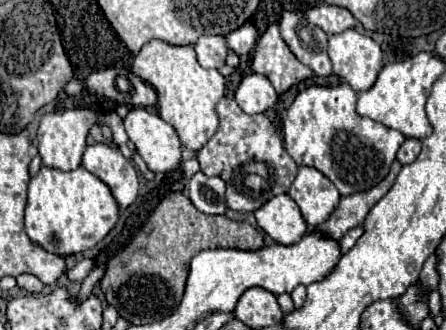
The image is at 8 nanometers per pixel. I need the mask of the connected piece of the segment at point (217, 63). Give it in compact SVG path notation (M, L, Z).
M200 36L194 44L194 50L198 54L198 62L202 68L222 68L226 64L228 56L228 44L224 36Z

